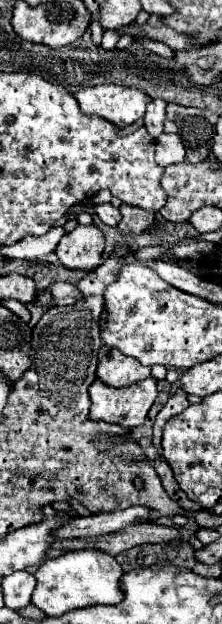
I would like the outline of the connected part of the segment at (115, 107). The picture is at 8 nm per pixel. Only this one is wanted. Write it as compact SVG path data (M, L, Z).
M96 85L74 93L80 109L86 115L100 115L116 127L126 127L144 117L150 97L136 87Z

